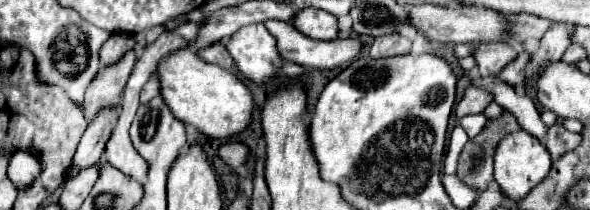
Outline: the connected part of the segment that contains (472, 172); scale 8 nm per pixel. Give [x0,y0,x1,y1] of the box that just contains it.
[455,110,521,192]

